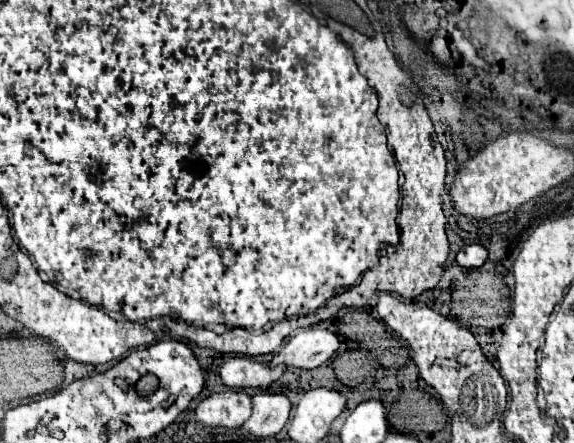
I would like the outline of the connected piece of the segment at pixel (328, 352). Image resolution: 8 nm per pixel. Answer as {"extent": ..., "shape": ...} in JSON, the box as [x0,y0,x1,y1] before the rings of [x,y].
{"extent":[269,328,339,368],"shape":[[[301,328],[297,334],[275,354],[269,366],[295,366],[317,368],[327,362],[339,348],[339,336],[329,328]]]}

